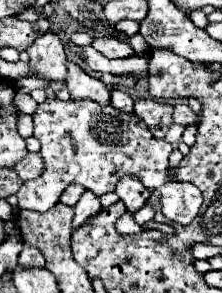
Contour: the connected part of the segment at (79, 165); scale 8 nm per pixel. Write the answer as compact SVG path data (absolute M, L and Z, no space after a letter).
M46 99L38 105L32 117L34 137L42 143L40 155L44 157L46 169L38 179L22 183L16 193L20 209L48 211L58 203L62 191L70 183L80 183L100 197L102 193L114 191L118 179L130 173L136 175L144 187L160 195L160 205L166 219L188 225L198 215L202 193L193 184L168 181L168 155L172 153L172 145L164 139L154 139L138 115L126 115L112 105L100 105L90 99Z

